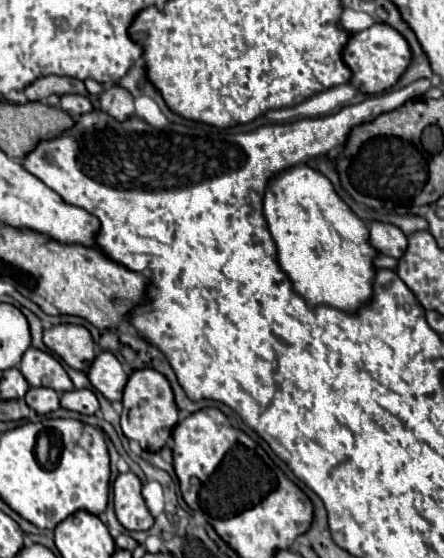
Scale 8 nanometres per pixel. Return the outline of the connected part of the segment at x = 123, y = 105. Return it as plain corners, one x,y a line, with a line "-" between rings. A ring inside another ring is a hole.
112,85
110,89
106,89
100,95
98,109
106,111
110,117
114,117
118,121
130,119
130,117
134,117
134,99
126,89

